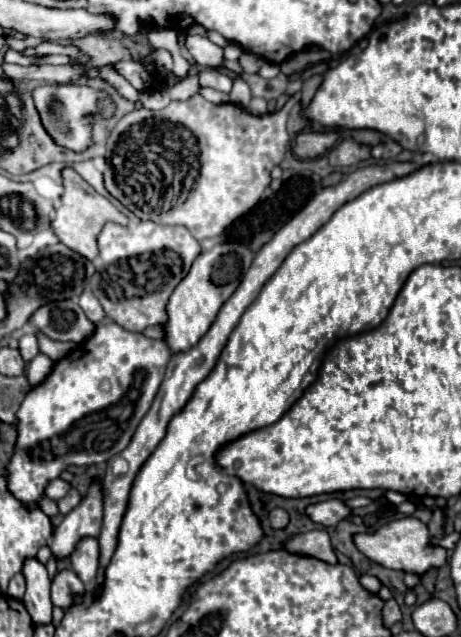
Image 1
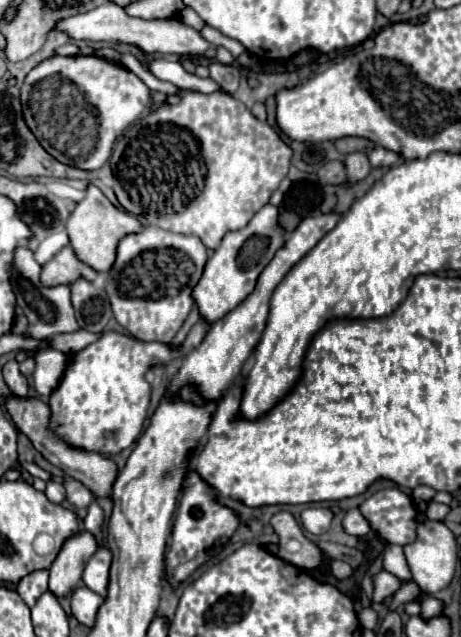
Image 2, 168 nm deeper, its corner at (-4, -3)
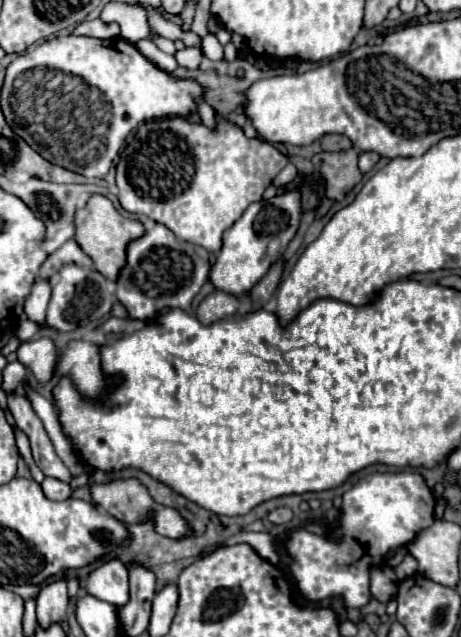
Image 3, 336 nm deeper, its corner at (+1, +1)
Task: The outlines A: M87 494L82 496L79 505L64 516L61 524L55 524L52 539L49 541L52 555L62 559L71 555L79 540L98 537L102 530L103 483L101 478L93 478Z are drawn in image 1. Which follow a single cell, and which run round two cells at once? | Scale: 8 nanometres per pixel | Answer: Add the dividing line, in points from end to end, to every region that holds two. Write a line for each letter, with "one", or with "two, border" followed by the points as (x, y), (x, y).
A: one

